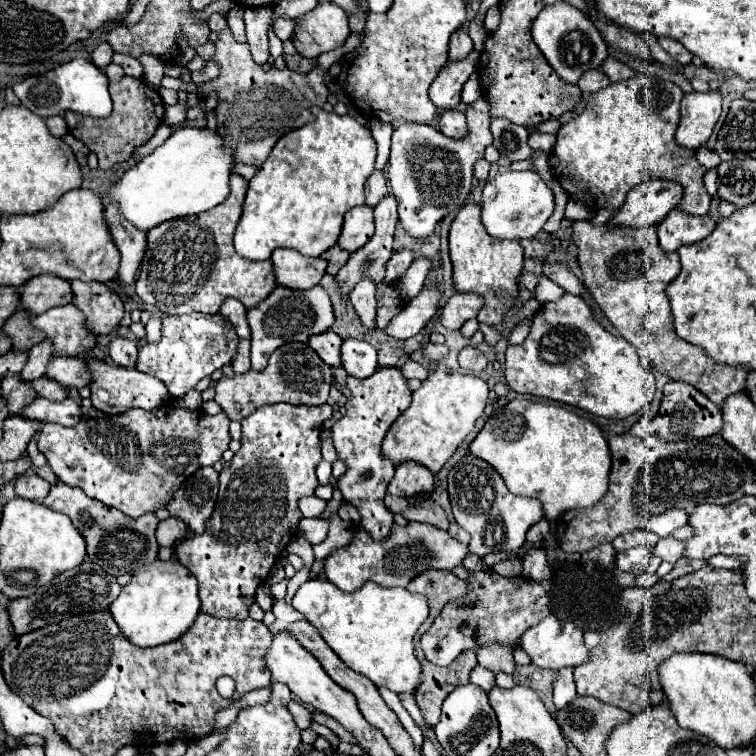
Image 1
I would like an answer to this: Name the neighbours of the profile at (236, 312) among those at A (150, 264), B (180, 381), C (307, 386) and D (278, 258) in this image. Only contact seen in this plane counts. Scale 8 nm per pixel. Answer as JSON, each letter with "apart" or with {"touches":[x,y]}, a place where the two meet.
{"A":{"touches":[237,299]},"B":{"touches":[230,324]},"C":"apart","D":"apart"}

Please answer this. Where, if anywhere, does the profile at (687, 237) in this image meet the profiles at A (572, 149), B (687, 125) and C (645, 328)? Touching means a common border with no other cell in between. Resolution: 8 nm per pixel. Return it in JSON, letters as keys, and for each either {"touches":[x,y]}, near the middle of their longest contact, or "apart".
{"A":{"touches":[691,213]},"B":"apart","C":{"touches":[659,242]}}

